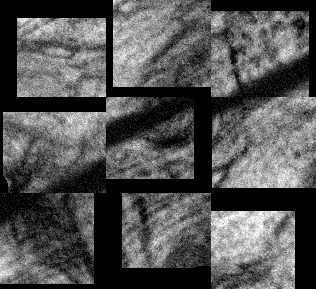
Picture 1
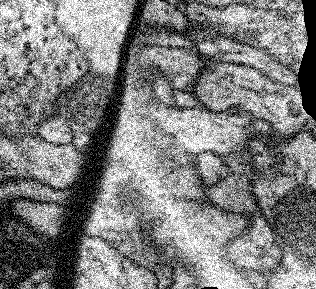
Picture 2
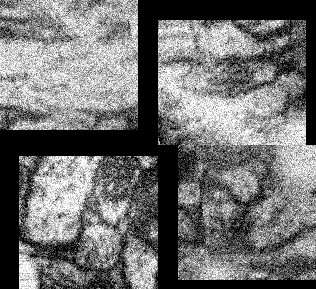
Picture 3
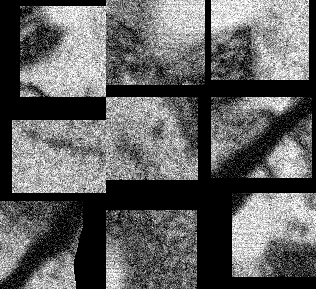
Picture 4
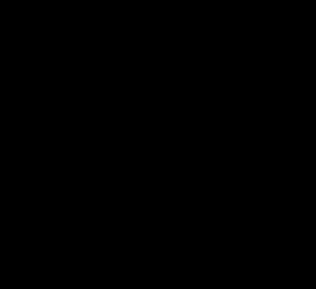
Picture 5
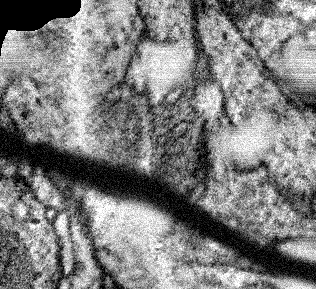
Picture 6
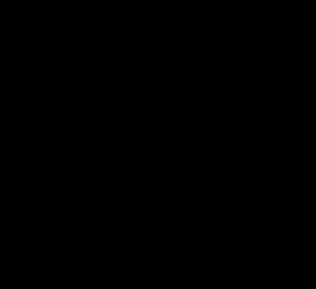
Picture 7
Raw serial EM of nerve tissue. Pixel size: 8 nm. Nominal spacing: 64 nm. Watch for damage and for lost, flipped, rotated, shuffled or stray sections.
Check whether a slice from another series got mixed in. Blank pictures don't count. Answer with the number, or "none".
4

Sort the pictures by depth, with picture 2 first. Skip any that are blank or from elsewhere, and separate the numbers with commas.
2, 6, 1, 3

